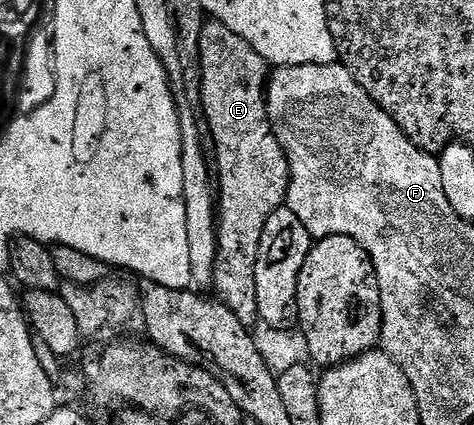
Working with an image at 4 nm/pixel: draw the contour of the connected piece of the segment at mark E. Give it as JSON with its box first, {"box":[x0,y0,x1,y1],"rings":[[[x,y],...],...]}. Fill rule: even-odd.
{"box":[200,23,290,326],"rings":[[[207,23],[200,34],[200,112],[205,127],[206,124],[210,127],[209,139],[210,136],[214,139],[212,164],[216,169],[218,249],[213,291],[247,326],[258,320],[256,258],[260,254],[260,238],[264,226],[268,226],[268,218],[285,205],[286,188],[290,185],[288,158],[270,129],[266,109],[268,67],[261,55],[265,56],[251,41],[232,34],[223,24]]]}

